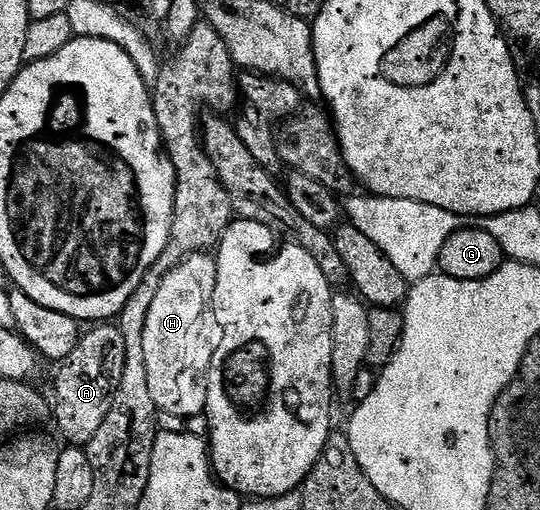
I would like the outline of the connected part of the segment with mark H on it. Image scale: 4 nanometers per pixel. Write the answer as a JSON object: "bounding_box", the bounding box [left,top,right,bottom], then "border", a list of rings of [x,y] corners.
{"bounding_box":[143,252,223,418],"border":[[[195,252],[189,258],[181,261],[168,276],[163,277],[161,290],[157,290],[157,298],[154,300],[153,306],[149,306],[149,318],[145,318],[145,338],[143,339],[143,345],[145,346],[145,370],[149,373],[149,394],[153,394],[155,407],[164,417],[167,415],[190,418],[192,416],[204,415],[207,406],[207,375],[211,369],[213,354],[217,354],[217,346],[221,346],[221,338],[223,337],[223,327],[217,322],[215,310],[211,307],[216,286],[217,266],[215,265],[215,256],[207,252]]]}

